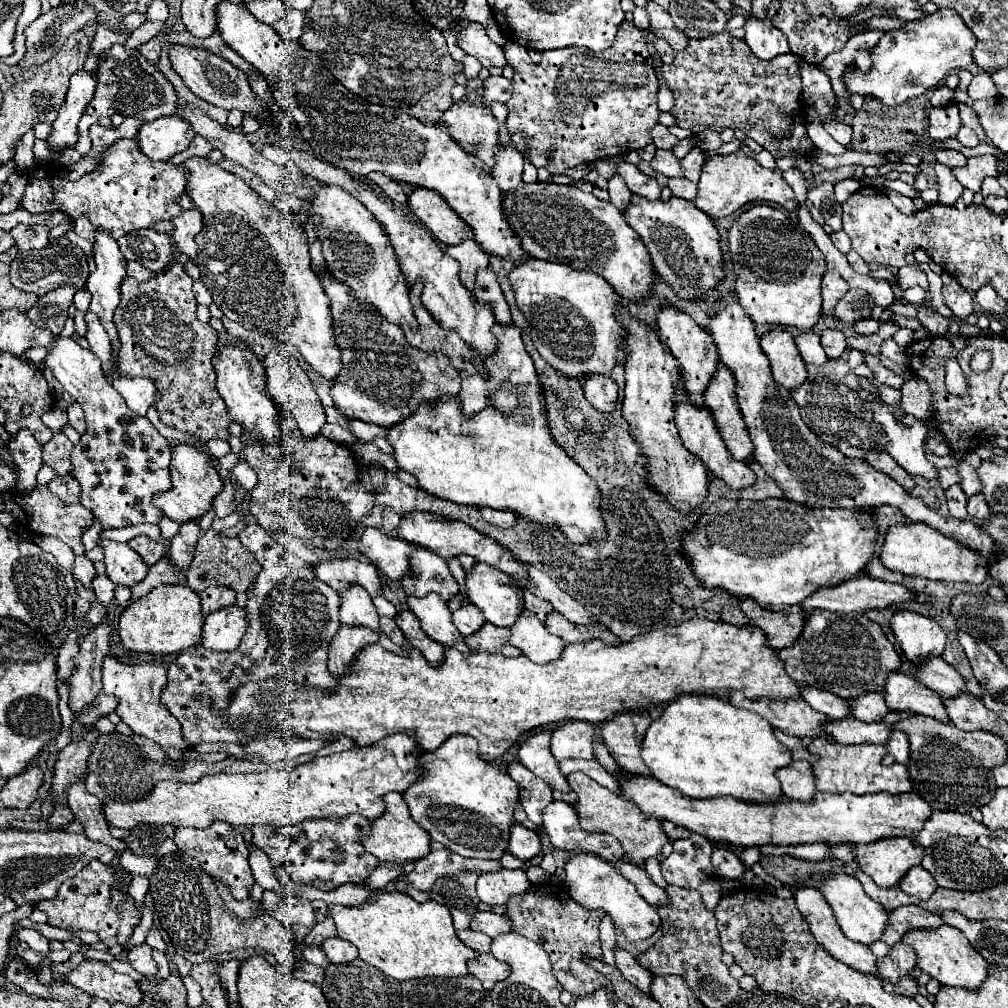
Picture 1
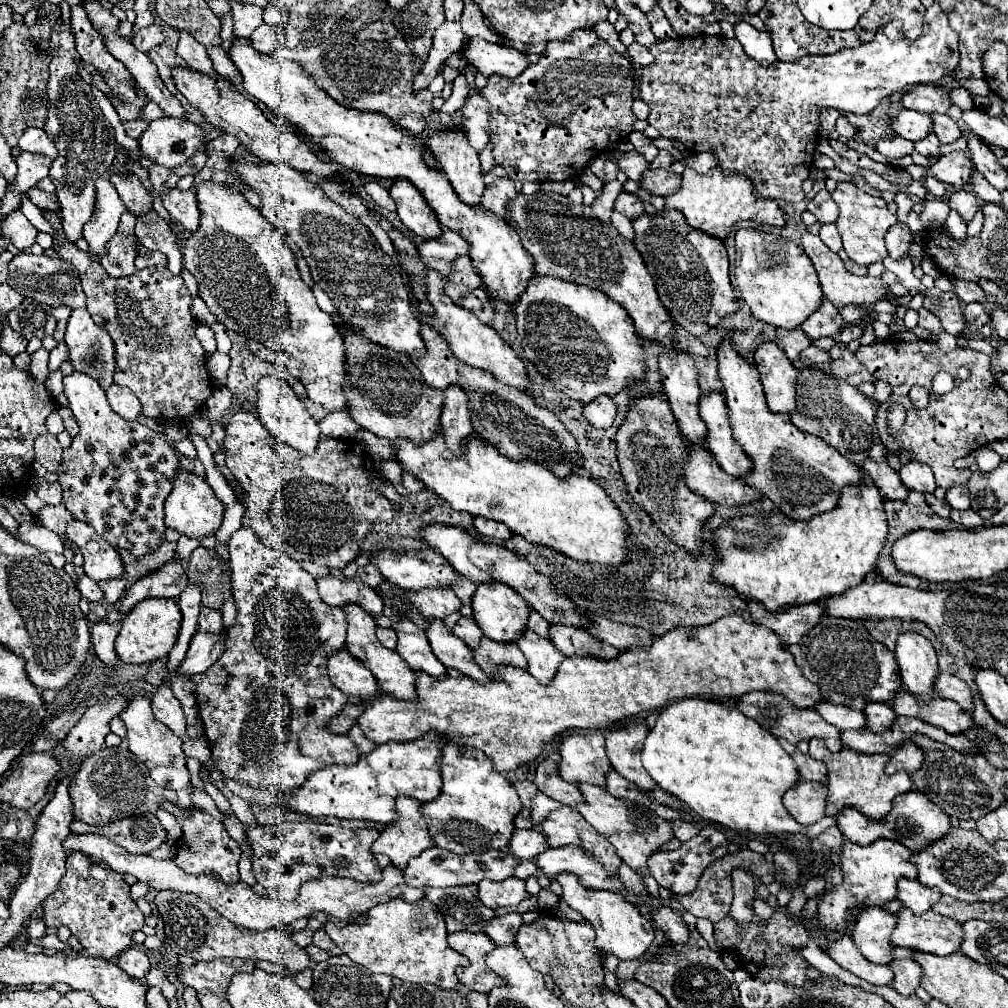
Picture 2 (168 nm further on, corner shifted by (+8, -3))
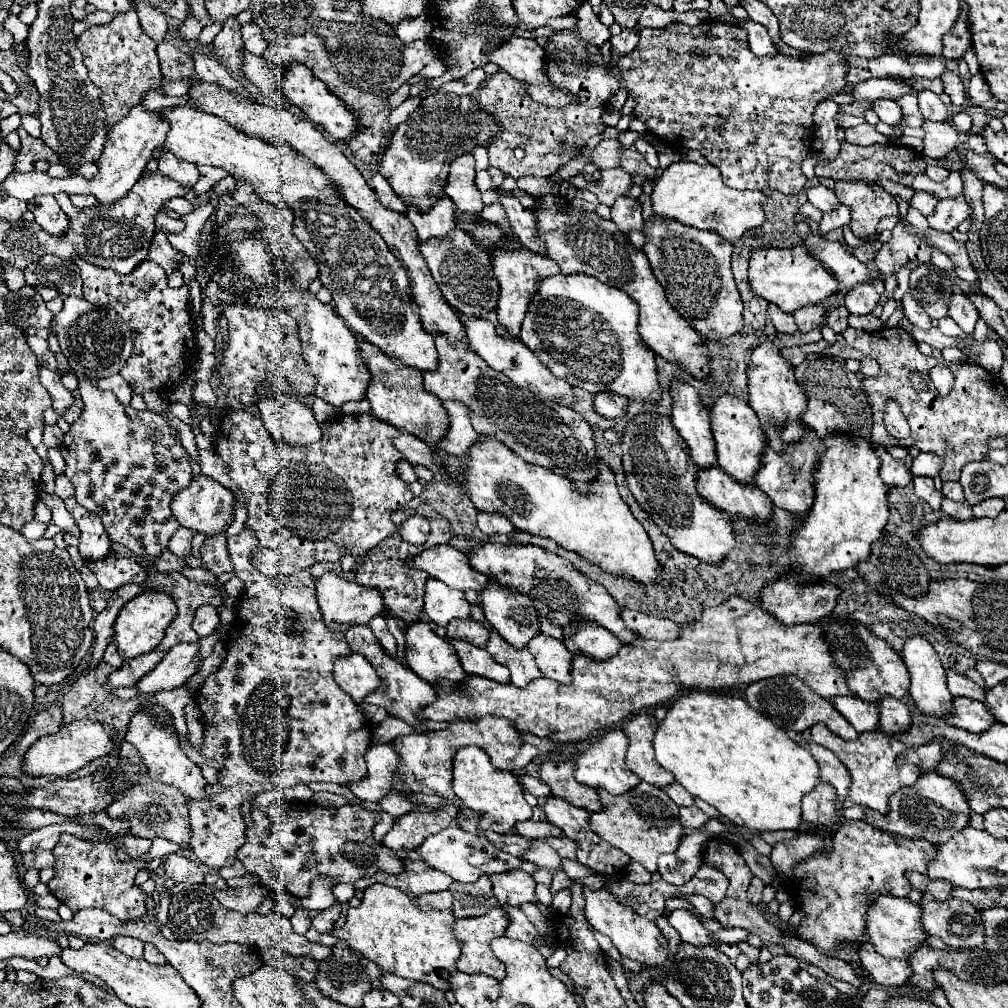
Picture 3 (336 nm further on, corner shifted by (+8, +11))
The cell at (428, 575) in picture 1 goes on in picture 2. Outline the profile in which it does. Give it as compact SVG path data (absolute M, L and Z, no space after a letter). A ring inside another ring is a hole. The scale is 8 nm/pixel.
M423 588L417 592L407 592L411 604L425 616L425 618L445 618L451 612L461 608L459 598L451 588Z

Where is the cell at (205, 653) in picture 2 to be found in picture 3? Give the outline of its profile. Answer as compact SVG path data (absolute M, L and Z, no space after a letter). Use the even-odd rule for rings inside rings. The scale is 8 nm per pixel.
M177 644L167 656L137 682L139 694L155 694L161 690L173 690L187 682L195 674L199 664L199 644Z

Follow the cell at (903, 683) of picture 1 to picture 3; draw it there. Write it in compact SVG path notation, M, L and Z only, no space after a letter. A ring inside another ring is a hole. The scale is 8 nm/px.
M955 698L953 706L955 708L953 708L951 716L945 716L945 720L951 726L981 734L981 732L989 730L989 726L993 726L997 722L997 718L981 702L967 700L967 698Z

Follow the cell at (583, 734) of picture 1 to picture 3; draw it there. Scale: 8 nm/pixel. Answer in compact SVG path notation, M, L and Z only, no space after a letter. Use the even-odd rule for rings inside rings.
M621 730L605 732L577 758L575 778L589 788L607 790L611 796L619 796L619 794L629 792L631 788L635 788L641 782L641 778L629 770L629 766L625 762L625 752L627 752L627 736Z

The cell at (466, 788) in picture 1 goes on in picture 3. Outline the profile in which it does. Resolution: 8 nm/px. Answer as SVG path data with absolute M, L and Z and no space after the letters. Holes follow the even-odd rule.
M465 746L457 752L453 762L453 790L467 808L481 816L479 828L497 834L509 834L517 822L531 818L531 806L523 798L523 788L511 772L493 768L489 756L477 746Z

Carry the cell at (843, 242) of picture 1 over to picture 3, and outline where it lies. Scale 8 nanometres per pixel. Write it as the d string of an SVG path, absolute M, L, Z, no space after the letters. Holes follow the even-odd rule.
M839 204L839 208L835 208L835 212L823 214L819 230L821 230L821 234L827 234L835 228L841 228L841 226L849 224L849 220L851 220L851 210L845 204Z

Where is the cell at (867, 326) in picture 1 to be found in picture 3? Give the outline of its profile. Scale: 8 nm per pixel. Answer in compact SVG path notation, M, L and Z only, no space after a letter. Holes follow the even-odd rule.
M839 306L839 308L833 308L827 312L825 316L825 324L835 332L835 334L841 334L847 330L847 318L849 318L849 312L845 306Z

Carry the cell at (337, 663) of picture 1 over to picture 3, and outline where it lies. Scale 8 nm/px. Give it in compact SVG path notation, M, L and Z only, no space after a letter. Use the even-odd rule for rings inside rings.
M355 652L351 656L339 658L335 662L333 674L335 674L335 682L357 704L361 704L367 694L371 694L373 690L377 690L381 686L381 680L379 680L375 668L371 668L371 664L367 664L367 660L363 660L363 656L359 656Z

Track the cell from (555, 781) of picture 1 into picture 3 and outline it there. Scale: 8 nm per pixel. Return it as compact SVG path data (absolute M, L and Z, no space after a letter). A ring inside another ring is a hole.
M547 760L541 764L541 780L551 788L553 796L567 800L569 804L575 804L589 812L601 812L603 804L599 800L599 794L593 788L583 788L583 784L575 780L573 772L573 762Z

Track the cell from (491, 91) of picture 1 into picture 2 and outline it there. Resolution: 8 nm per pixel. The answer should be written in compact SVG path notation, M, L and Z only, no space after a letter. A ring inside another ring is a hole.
M481 92L467 98L467 104L463 106L463 126L467 130L467 138L471 146L481 152L483 146L489 142L487 124L489 124L489 100Z

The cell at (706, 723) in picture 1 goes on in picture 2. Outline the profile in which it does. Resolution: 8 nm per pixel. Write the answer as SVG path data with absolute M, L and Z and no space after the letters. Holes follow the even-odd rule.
M683 698L667 706L659 714L655 726L649 730L645 738L641 750L641 762L659 788L685 802L701 818L719 822L733 830L747 830L753 834L789 832L789 834L803 834L812 839L836 824L836 820L825 820L824 817L813 825L803 826L791 818L781 798L785 790L795 786L795 782L799 780L795 762L779 746L775 736L771 736L755 720L747 718L733 706L725 706L703 698Z

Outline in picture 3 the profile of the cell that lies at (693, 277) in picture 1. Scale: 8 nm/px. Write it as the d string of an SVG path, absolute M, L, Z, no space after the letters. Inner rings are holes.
M659 216L645 222L643 234L647 238L643 252L669 304L707 340L725 340L741 332L743 302L731 274L733 244L715 232L687 228L673 220L659 220Z

